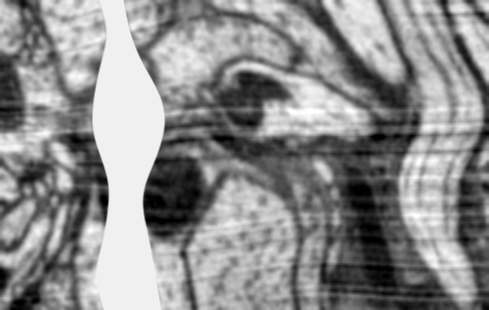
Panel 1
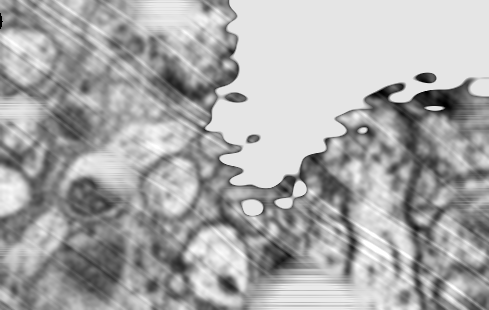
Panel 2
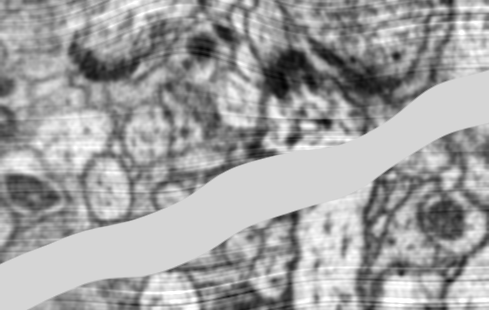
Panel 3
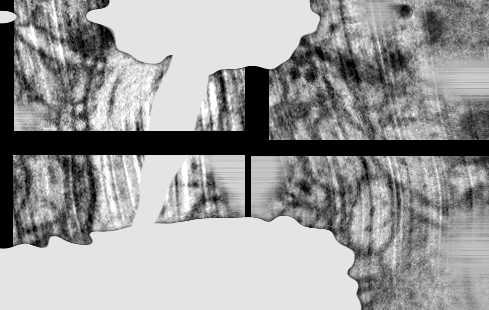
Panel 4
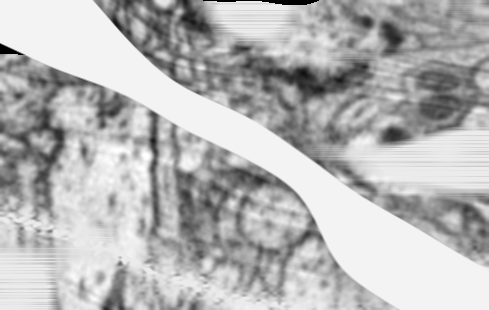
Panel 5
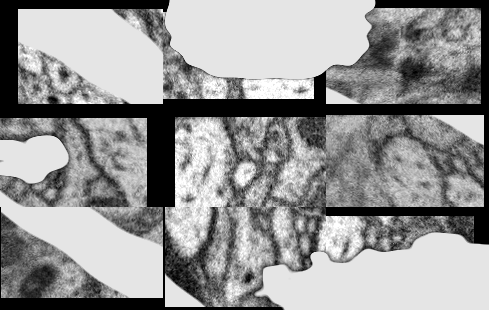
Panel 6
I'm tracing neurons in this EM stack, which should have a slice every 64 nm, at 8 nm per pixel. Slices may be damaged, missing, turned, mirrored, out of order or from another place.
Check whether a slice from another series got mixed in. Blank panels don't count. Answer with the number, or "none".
1

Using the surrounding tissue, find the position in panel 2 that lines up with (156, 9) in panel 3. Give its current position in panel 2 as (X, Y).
(229, 43)

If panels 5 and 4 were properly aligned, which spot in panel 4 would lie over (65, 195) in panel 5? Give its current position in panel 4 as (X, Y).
(98, 106)

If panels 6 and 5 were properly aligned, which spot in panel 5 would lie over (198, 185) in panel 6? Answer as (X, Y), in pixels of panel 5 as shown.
(85, 140)

